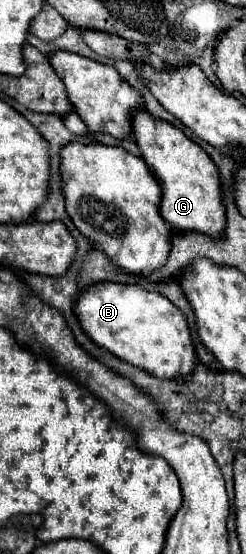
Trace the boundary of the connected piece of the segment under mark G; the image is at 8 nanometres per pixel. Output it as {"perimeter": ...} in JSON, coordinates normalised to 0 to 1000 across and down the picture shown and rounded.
{"perimeter":[[[581,197],[541,211],[541,247],[589,294],[663,338],[654,388],[695,406],[695,413],[728,421],[801,417],[866,431],[898,428],[915,421],[915,370],[898,356],[890,309],[858,283],[736,233],[679,218],[630,215]]]}

